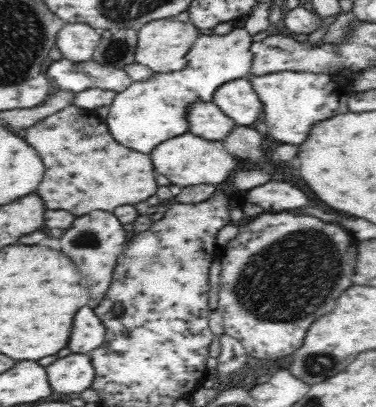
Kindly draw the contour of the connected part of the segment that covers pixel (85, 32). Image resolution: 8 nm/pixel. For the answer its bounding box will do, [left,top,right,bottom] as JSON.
[56,23,101,64]

